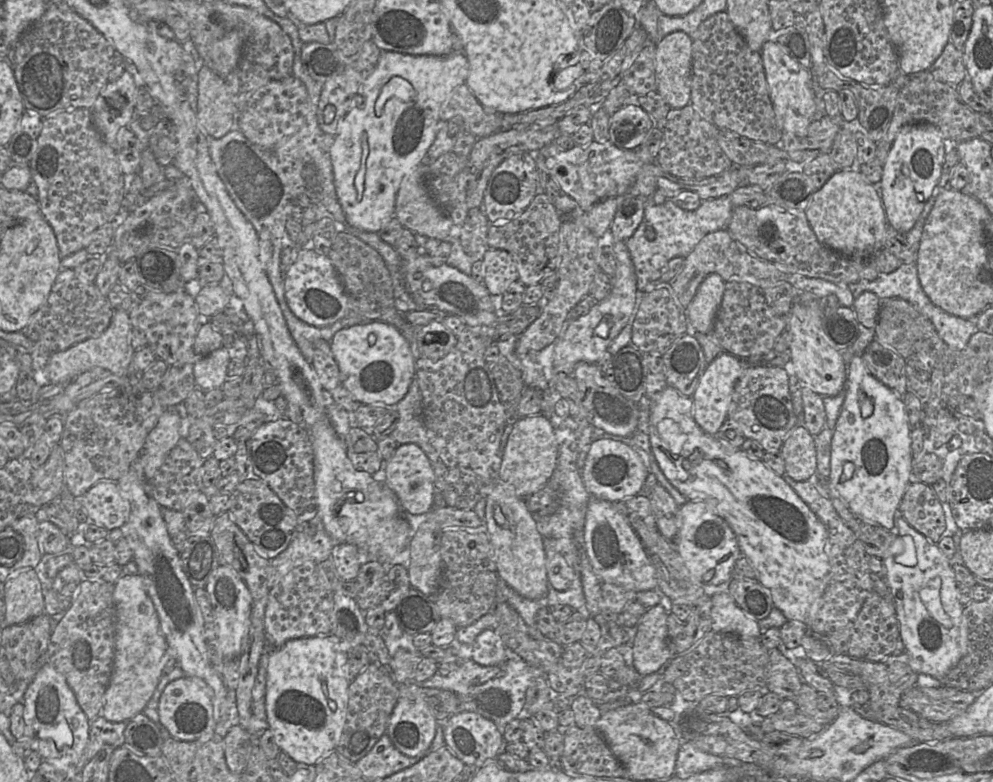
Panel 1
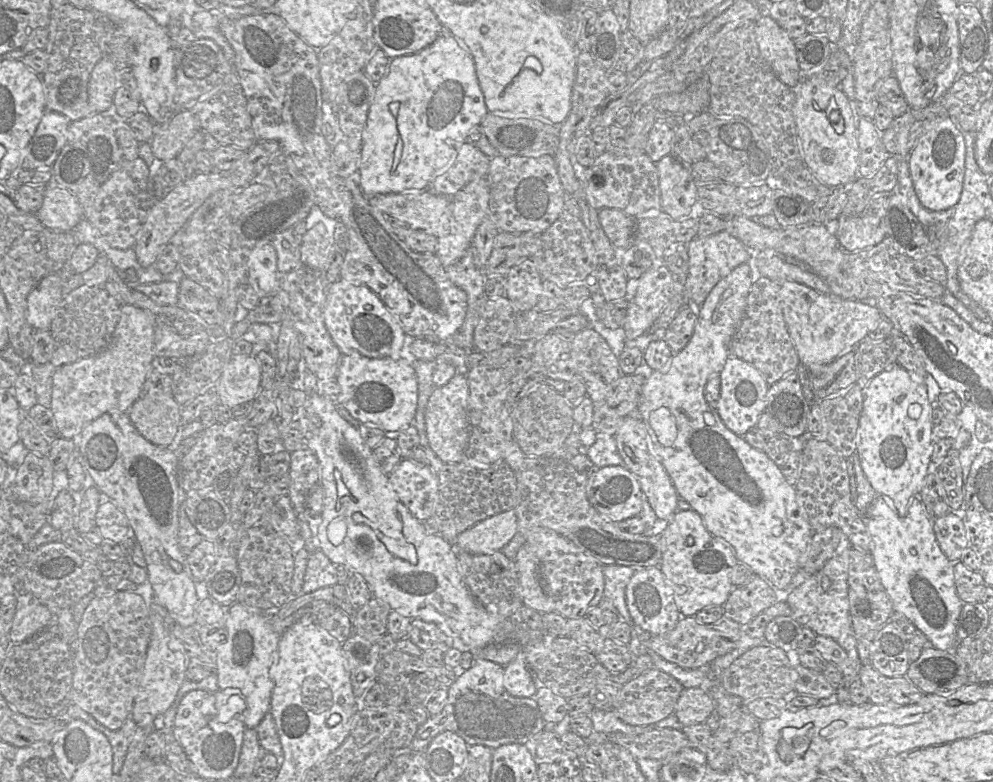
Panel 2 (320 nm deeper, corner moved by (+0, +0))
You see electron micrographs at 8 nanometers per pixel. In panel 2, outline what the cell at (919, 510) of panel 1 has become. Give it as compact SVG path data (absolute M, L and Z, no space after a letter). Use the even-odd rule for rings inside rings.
M953 512L933 520L933 530L940 549L951 563L959 562L964 550L970 546L963 521Z

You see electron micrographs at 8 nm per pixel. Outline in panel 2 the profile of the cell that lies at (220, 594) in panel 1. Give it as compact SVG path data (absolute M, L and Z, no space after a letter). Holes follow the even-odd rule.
M238 601L226 608L227 635L215 652L215 673L220 689L236 688L241 691L246 703L242 722L247 728L256 729L264 716L270 712L273 689L271 669L280 635L271 627L269 614L254 611Z

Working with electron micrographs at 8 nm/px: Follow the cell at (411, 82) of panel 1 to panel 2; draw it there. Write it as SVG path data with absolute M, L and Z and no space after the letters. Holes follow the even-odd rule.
M444 31L420 52L391 59L387 73L376 83L363 130L358 186L367 197L427 189L438 175L452 166L468 131L480 125L488 113L473 58L460 38Z

